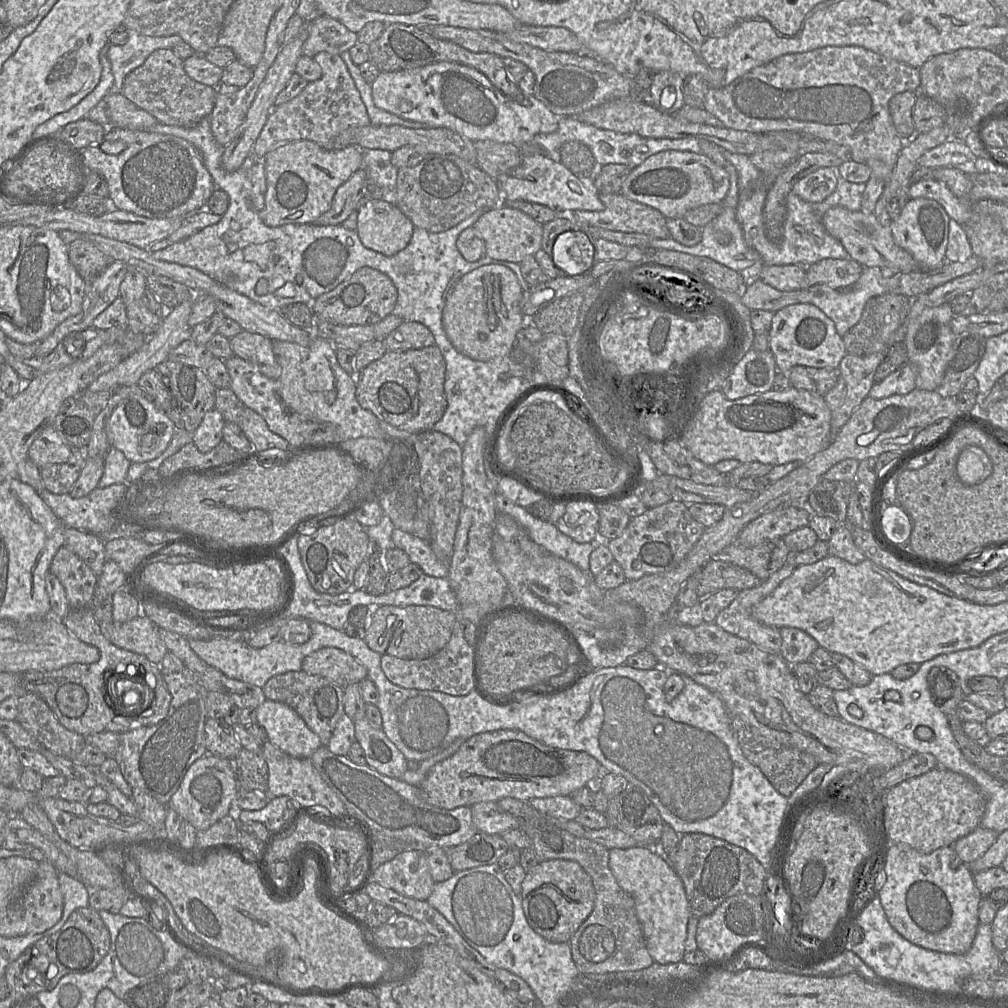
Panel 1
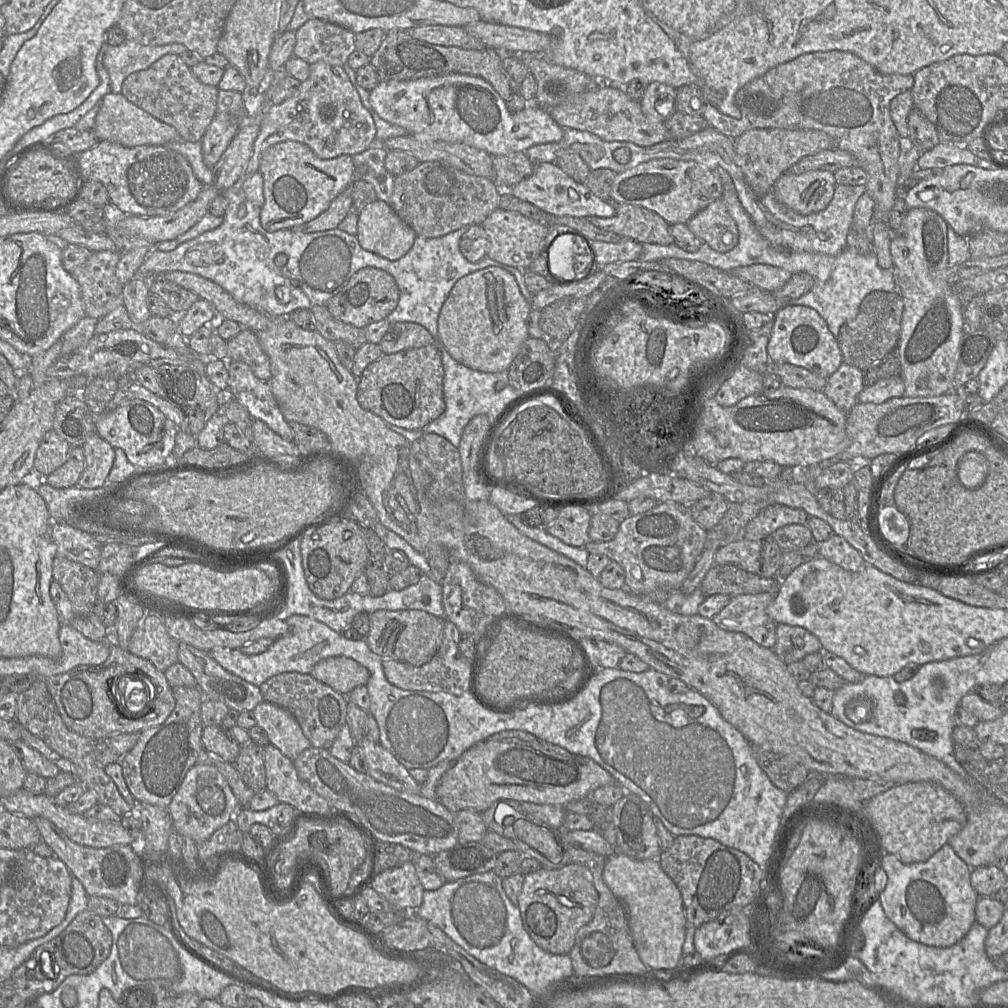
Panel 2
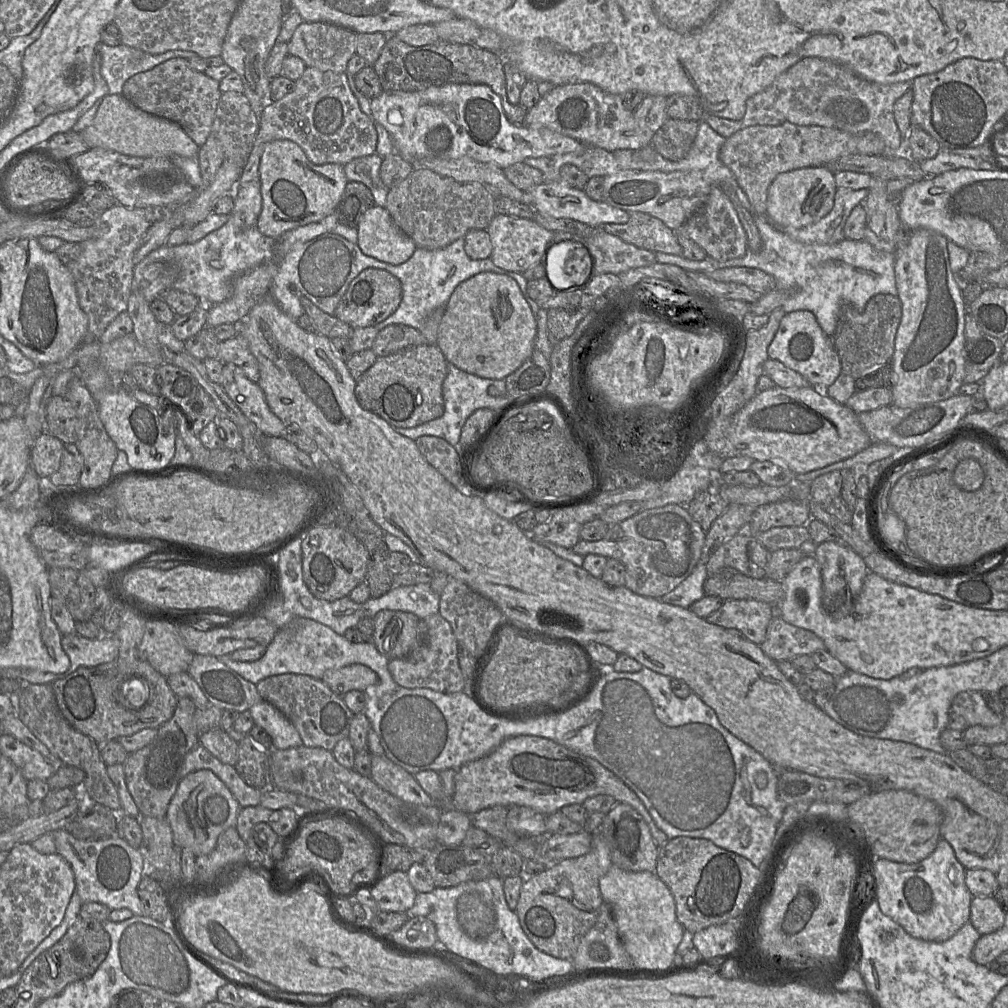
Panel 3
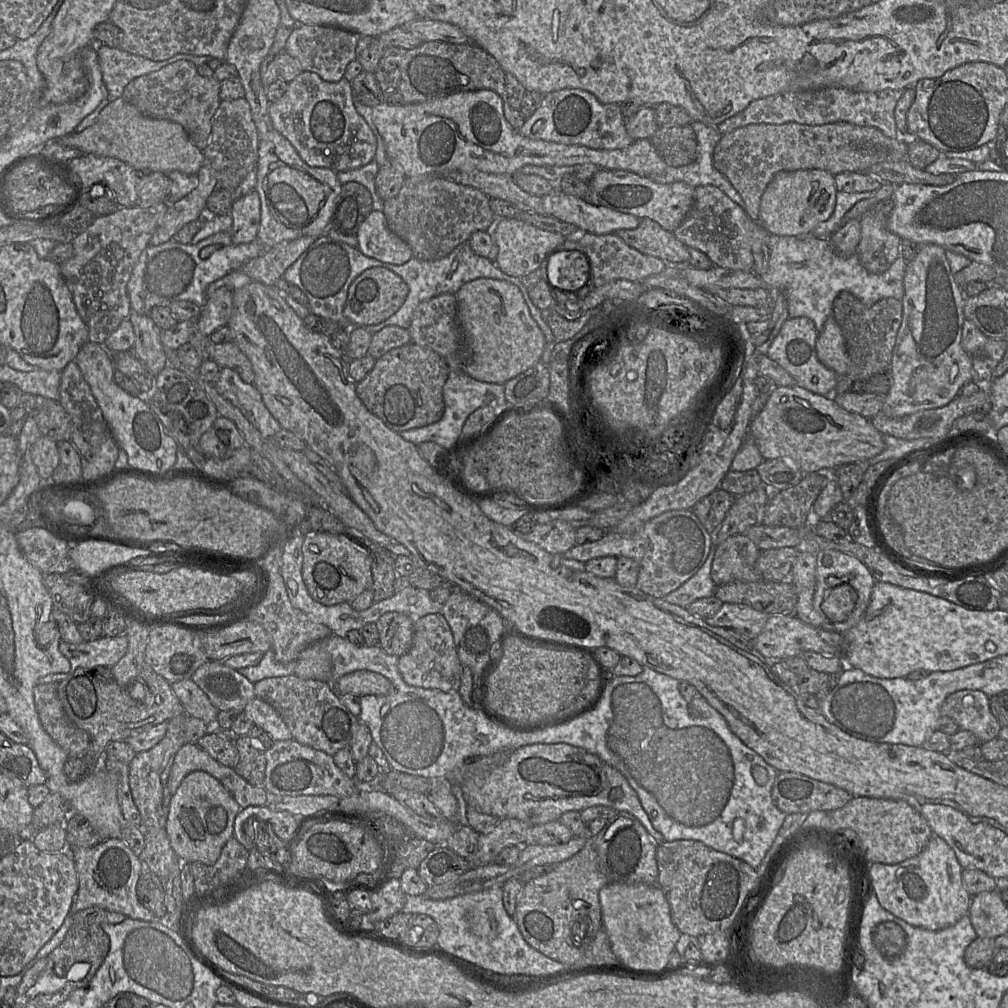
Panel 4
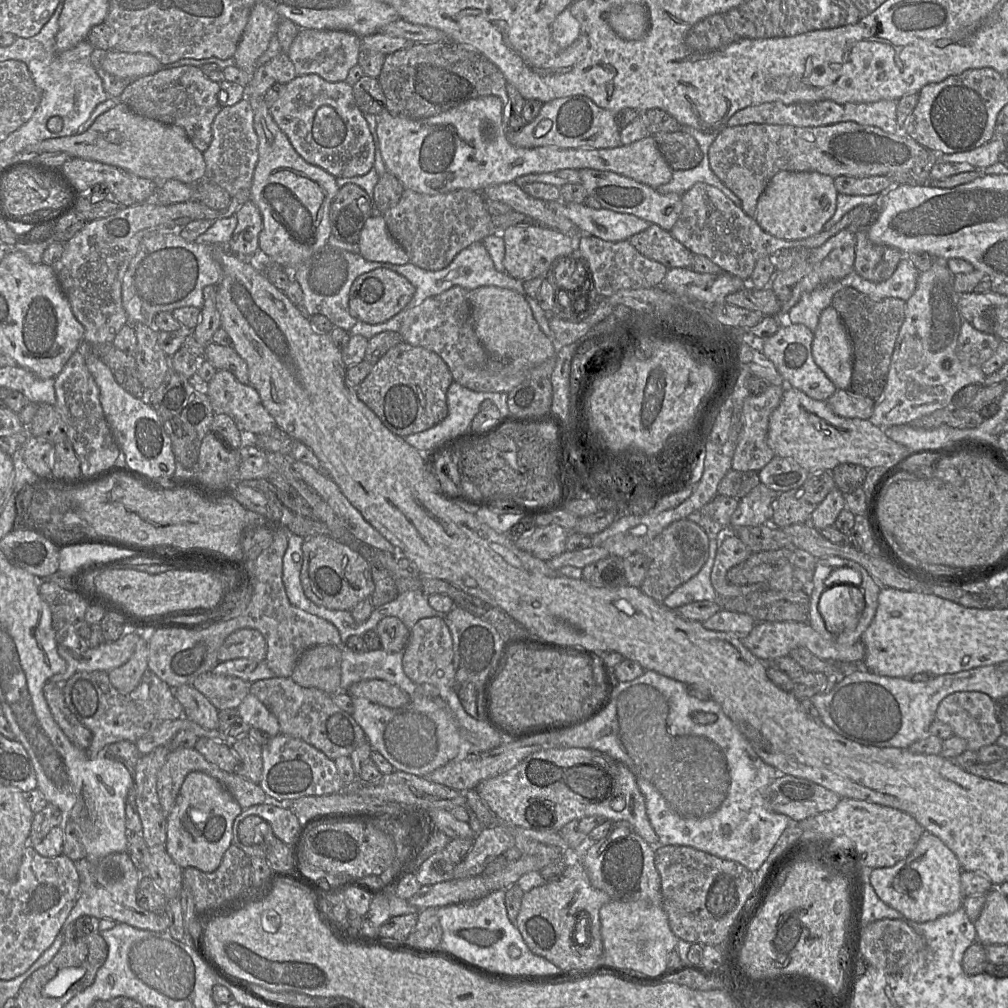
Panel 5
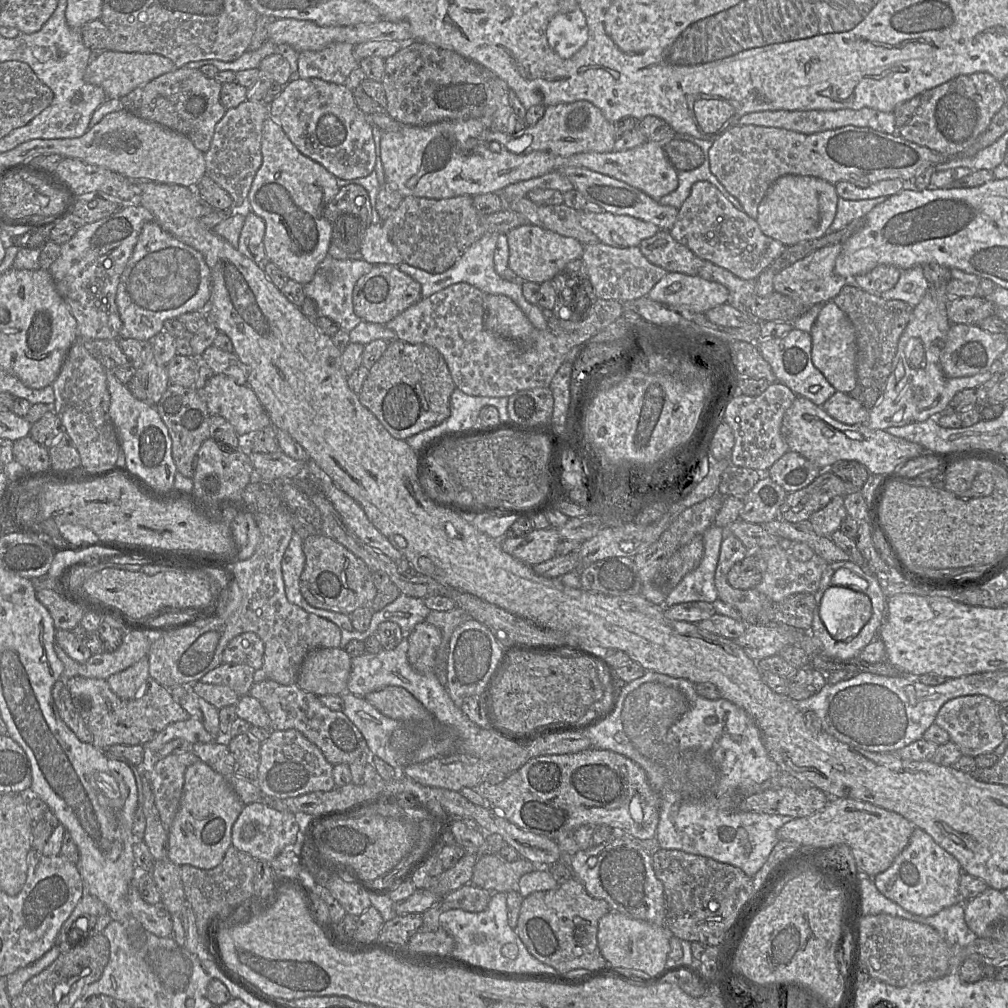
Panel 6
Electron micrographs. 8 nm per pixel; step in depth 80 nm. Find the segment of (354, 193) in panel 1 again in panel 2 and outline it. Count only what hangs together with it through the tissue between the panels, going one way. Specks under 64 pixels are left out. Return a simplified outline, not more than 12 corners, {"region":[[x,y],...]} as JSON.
{"region":[[349,185],[328,209],[298,229],[312,233],[337,228],[348,215],[352,196]]}

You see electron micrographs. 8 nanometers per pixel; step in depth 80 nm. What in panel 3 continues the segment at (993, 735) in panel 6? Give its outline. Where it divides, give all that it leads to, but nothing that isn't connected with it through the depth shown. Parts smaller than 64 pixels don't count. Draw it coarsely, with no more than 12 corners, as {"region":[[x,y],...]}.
{"region":[[982,694],[956,695],[950,712],[969,726],[993,727],[1003,718],[988,708]]}

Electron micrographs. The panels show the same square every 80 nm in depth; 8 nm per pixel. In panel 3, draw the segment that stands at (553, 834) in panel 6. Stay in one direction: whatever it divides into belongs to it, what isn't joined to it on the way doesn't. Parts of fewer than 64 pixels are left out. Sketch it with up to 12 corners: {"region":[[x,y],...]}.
{"region":[[540,736],[507,738],[458,768],[466,814],[520,805],[547,816],[600,794],[636,793],[591,757]]}

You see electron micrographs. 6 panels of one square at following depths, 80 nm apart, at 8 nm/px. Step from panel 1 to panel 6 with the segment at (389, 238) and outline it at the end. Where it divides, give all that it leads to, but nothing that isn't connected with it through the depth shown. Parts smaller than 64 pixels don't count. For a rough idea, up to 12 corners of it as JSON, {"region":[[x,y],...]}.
{"region":[[371,223],[360,252],[372,264],[400,265],[383,223]]}

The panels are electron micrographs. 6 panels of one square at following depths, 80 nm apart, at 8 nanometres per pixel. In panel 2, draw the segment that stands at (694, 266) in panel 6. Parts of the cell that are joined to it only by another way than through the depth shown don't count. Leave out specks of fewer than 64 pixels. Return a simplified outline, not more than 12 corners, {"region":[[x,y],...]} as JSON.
{"region":[[612,203],[598,228],[640,244],[674,243],[670,225],[637,205]]}

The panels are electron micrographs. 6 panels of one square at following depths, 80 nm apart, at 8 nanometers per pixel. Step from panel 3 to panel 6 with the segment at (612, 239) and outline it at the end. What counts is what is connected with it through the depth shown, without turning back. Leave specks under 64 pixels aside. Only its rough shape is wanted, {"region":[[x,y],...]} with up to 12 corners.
{"region":[[583,245],[598,299],[646,296],[666,274],[638,247]]}

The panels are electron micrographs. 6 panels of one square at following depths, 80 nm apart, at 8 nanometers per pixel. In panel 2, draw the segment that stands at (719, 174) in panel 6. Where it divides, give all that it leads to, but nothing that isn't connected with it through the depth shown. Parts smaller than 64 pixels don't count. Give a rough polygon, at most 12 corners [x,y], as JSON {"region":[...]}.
{"region":[[750,129],[734,163],[757,196],[806,156],[835,148],[813,129]]}

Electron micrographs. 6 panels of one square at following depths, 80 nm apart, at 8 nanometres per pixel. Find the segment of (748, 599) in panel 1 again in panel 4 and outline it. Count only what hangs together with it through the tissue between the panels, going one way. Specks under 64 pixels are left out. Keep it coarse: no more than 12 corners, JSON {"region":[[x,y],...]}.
{"region":[[724,603],[704,620],[752,641],[769,616],[748,605]]}

